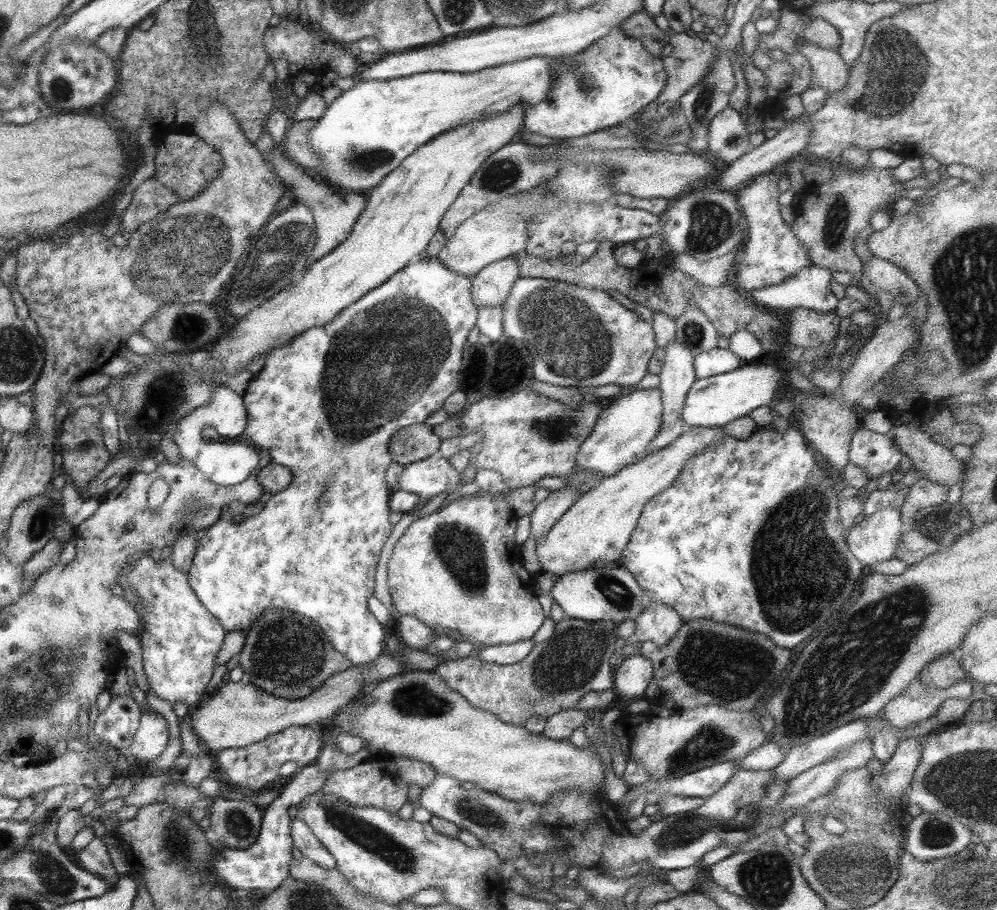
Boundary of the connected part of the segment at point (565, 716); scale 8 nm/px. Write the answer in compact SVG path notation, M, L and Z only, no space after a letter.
M582 707L557 711L548 716L542 732L549 740L567 740L578 726L585 725L589 720L588 710Z

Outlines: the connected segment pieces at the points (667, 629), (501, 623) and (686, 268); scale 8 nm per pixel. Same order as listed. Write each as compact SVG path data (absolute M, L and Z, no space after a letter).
M651 601L635 619L635 631L630 639L653 642L663 646L684 624L673 608Z
M464 491L455 495L455 501L453 496L445 507L416 518L395 542L387 561L386 586L394 616L413 616L433 634L439 628L455 630L476 650L531 639L546 618L537 602L534 578L522 566L520 545L514 541L517 518L502 495L476 496Z
M737 250L704 261L696 261L689 255L675 255L670 268L680 270L697 284L714 287L731 282L737 256Z

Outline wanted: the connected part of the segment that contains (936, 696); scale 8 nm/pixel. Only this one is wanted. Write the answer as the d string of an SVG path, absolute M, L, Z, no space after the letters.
M918 678L911 681L908 687L881 710L880 718L895 729L904 728L909 724L929 720L939 705L947 699L965 700L971 695L969 680L955 682L947 688L933 688L919 682Z

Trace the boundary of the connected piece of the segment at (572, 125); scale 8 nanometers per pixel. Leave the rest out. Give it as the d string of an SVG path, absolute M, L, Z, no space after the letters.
M621 24L573 54L572 60L562 57L554 64L551 89L547 89L547 95L538 104L525 109L522 129L552 139L575 139L639 115L659 96L667 78L662 62L647 53L639 39L623 33Z

